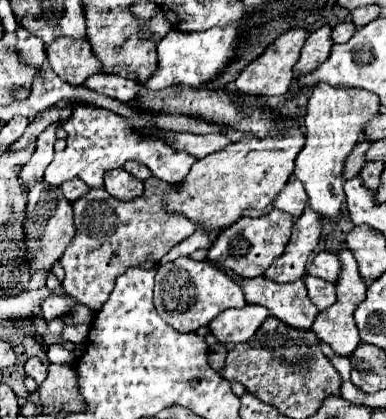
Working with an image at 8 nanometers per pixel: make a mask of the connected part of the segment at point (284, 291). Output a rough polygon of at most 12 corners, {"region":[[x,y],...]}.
{"region":[[229,277],[247,303],[263,305],[279,321],[309,329],[319,309],[303,279]]}

